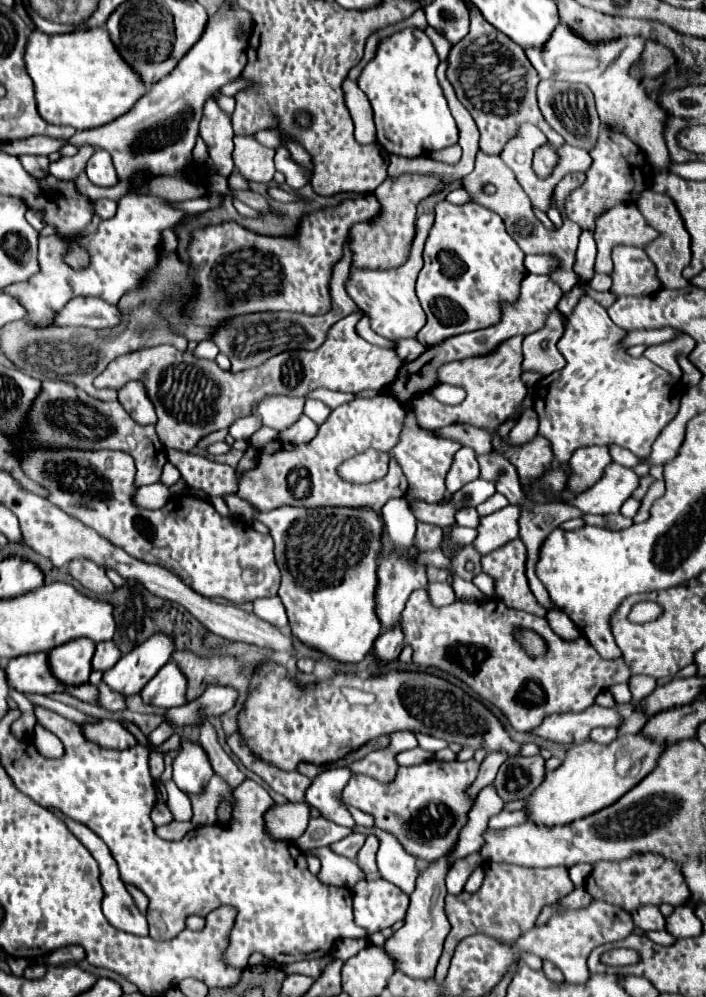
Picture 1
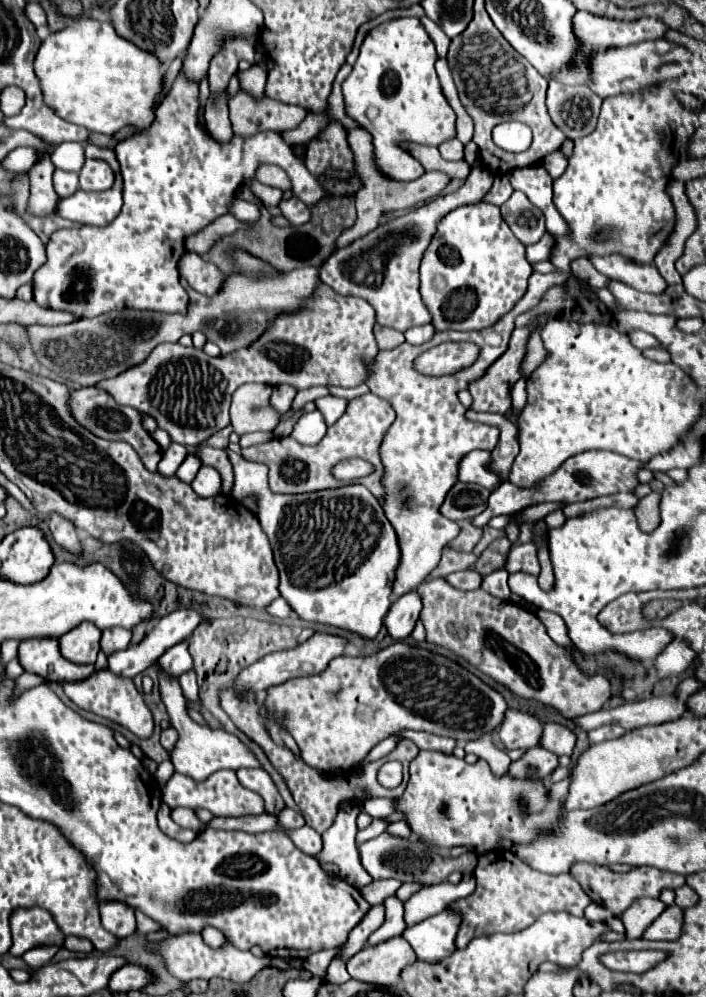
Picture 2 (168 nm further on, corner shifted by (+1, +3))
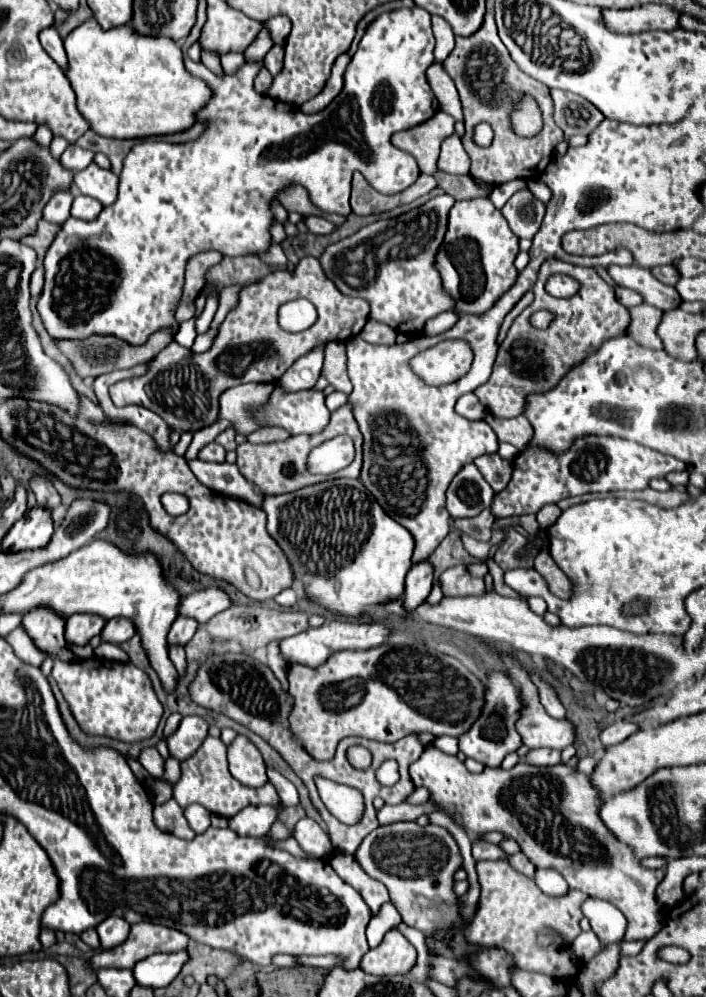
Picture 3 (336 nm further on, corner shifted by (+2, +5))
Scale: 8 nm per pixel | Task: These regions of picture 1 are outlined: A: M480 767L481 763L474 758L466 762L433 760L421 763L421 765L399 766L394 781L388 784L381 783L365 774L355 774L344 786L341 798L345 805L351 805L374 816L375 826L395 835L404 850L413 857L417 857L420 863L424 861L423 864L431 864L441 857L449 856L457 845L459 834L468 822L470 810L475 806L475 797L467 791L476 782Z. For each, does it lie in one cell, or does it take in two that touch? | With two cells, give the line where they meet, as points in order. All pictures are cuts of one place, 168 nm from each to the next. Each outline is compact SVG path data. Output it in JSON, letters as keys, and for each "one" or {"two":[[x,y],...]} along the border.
{"A":"one"}

